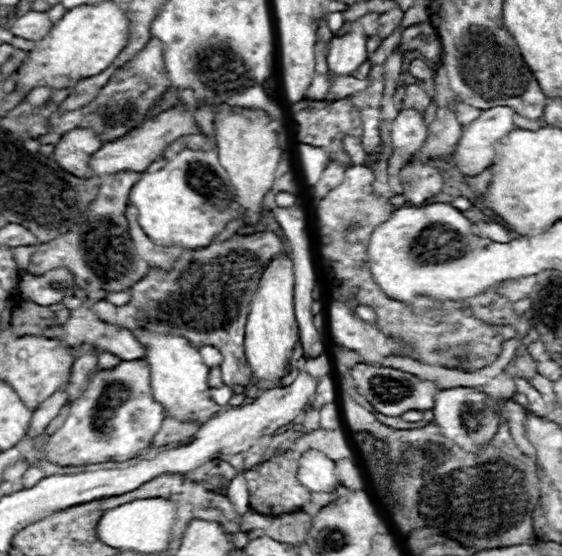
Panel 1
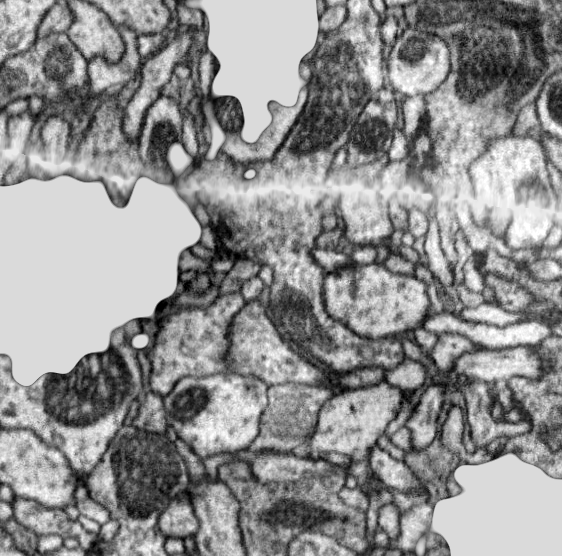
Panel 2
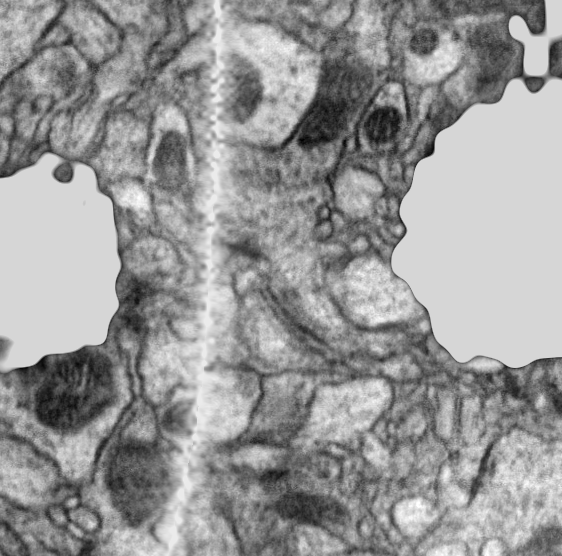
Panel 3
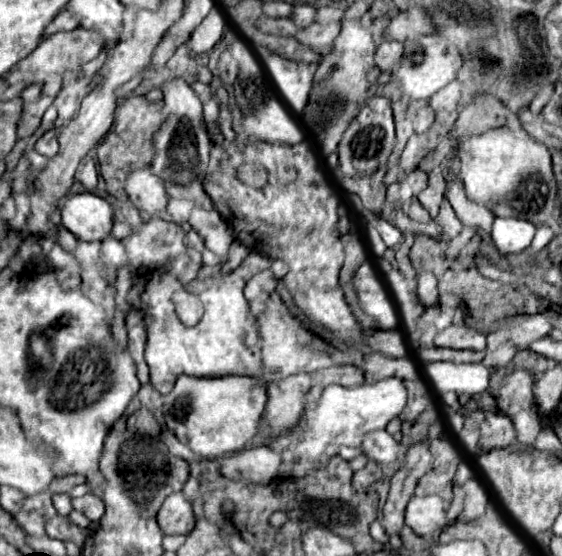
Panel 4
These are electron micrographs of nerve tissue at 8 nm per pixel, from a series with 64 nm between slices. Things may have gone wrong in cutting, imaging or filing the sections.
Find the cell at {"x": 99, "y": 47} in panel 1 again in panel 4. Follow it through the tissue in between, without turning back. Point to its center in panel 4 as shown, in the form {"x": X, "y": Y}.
{"x": 14, "y": 462}

